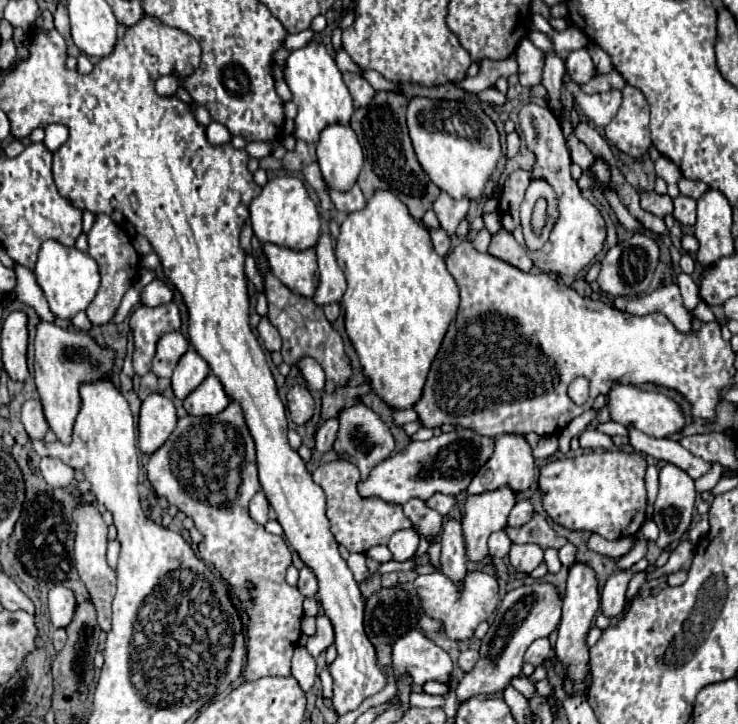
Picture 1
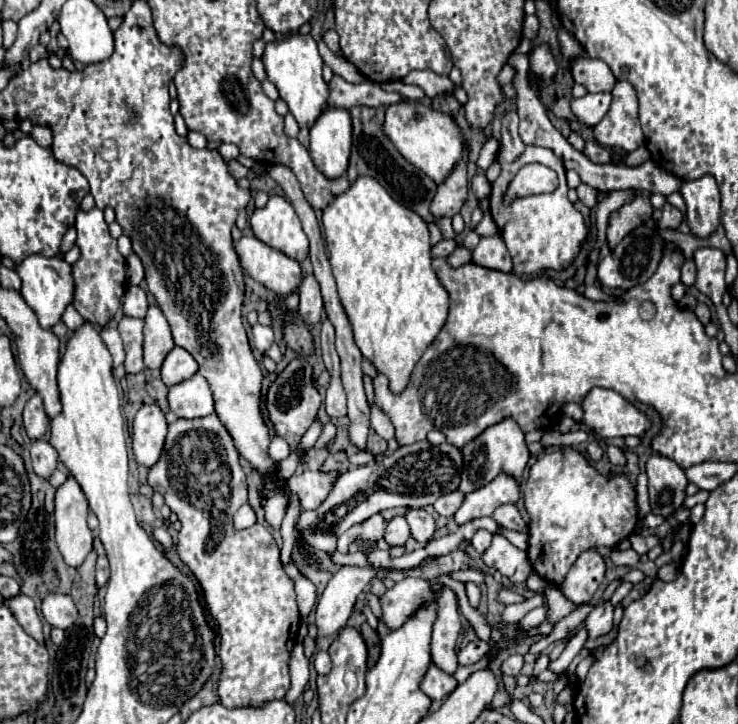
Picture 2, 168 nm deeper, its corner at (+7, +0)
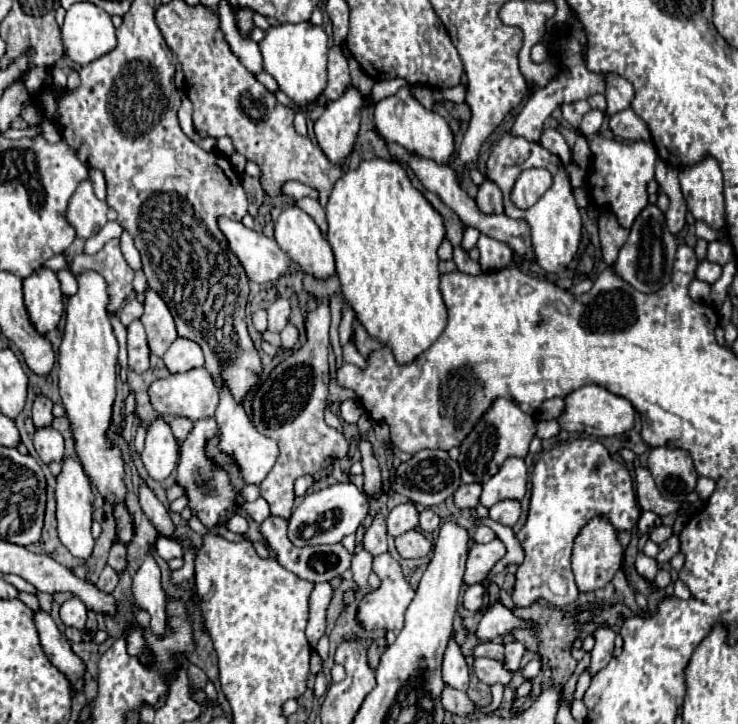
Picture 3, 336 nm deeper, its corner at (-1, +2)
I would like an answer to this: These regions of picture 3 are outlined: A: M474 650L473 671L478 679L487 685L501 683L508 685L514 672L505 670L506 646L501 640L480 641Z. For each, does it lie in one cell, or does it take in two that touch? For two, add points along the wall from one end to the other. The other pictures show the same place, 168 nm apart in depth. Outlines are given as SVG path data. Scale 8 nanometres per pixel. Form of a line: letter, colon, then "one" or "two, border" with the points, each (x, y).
A: two, border (475, 657), (487, 656), (503, 662)

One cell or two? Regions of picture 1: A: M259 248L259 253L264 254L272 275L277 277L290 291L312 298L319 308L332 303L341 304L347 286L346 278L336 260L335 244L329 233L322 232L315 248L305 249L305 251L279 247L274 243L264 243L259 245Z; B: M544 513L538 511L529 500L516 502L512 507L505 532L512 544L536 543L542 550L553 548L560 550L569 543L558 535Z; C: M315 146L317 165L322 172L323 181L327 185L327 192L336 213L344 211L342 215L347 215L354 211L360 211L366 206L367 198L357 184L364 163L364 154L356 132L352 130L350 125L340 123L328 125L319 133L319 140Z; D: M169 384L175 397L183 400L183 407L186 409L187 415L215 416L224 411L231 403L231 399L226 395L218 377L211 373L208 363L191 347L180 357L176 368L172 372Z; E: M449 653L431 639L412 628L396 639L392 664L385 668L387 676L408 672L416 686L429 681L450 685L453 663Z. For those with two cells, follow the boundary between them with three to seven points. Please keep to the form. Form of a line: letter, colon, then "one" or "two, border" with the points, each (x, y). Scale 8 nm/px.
A: two, border (315, 248), (318, 281), (312, 297)
B: two, border (536, 509), (524, 524), (517, 527), (507, 526)
C: two, border (356, 184), (347, 190), (327, 188)
D: two, border (210, 373), (196, 386), (183, 400)
E: one

